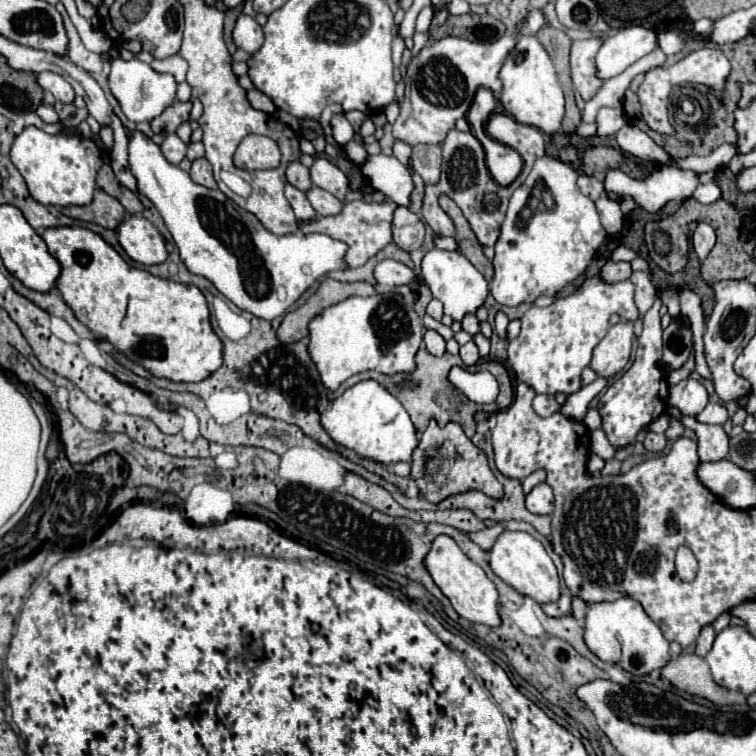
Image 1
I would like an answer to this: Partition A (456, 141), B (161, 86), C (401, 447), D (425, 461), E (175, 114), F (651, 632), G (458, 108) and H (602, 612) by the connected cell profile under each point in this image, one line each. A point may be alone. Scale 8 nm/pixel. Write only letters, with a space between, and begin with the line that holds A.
A
B
C
D
E
F H
G

